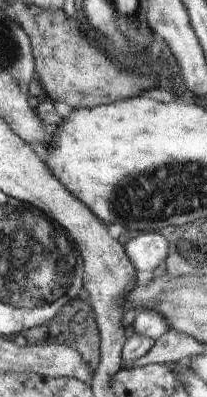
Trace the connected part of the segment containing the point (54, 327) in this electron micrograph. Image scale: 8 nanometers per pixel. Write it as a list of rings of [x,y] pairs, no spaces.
[[[80,297],[74,298],[71,304],[67,304],[65,308],[57,314],[57,316],[44,326],[35,326],[34,329],[26,330],[23,334],[28,345],[47,345],[58,343],[59,345],[69,345],[83,358],[83,362],[87,364],[87,368],[91,370],[91,374],[97,370],[100,361],[100,332],[95,320],[95,315],[91,312],[91,306],[88,301],[83,301]]]

